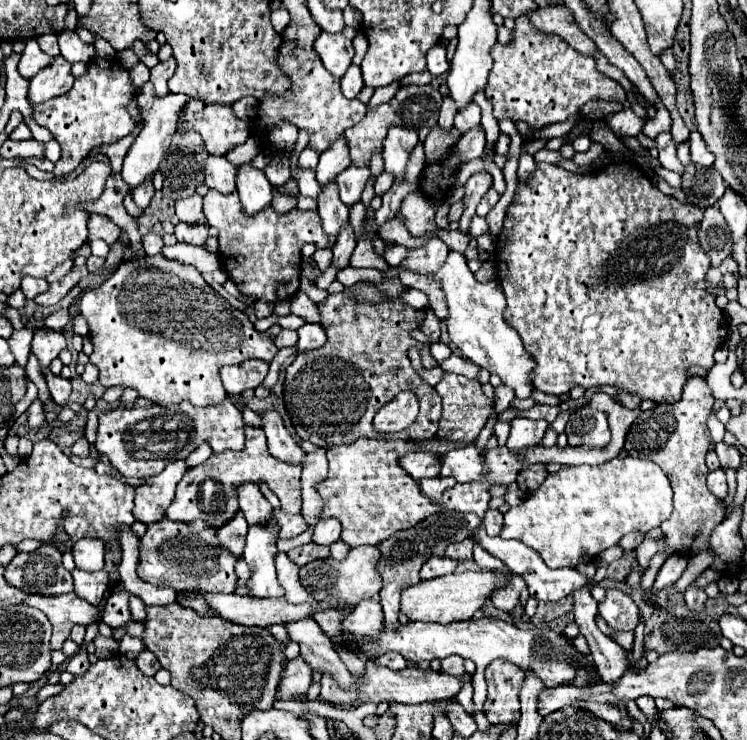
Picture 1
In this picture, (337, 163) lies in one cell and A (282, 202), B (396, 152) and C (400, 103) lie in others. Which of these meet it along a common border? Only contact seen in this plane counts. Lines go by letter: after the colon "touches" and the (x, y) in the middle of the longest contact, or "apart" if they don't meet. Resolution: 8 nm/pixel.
A: apart
B: apart
C: touches (348, 148)

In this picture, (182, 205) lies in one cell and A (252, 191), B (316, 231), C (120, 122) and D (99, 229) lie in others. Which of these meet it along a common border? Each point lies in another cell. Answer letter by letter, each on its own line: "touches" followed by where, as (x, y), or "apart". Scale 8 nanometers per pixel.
A: apart
B: touches (202, 210)
C: apart
D: apart

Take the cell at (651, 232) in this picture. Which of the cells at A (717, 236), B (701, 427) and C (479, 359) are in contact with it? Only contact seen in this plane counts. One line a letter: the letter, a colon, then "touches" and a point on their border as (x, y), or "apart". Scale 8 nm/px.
A: touches (700, 243)
B: touches (680, 395)
C: touches (516, 331)

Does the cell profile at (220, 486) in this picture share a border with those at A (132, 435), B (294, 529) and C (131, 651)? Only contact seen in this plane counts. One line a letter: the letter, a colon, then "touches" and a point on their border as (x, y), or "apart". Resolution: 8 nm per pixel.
A: touches (234, 450)
B: touches (289, 512)
C: apart

